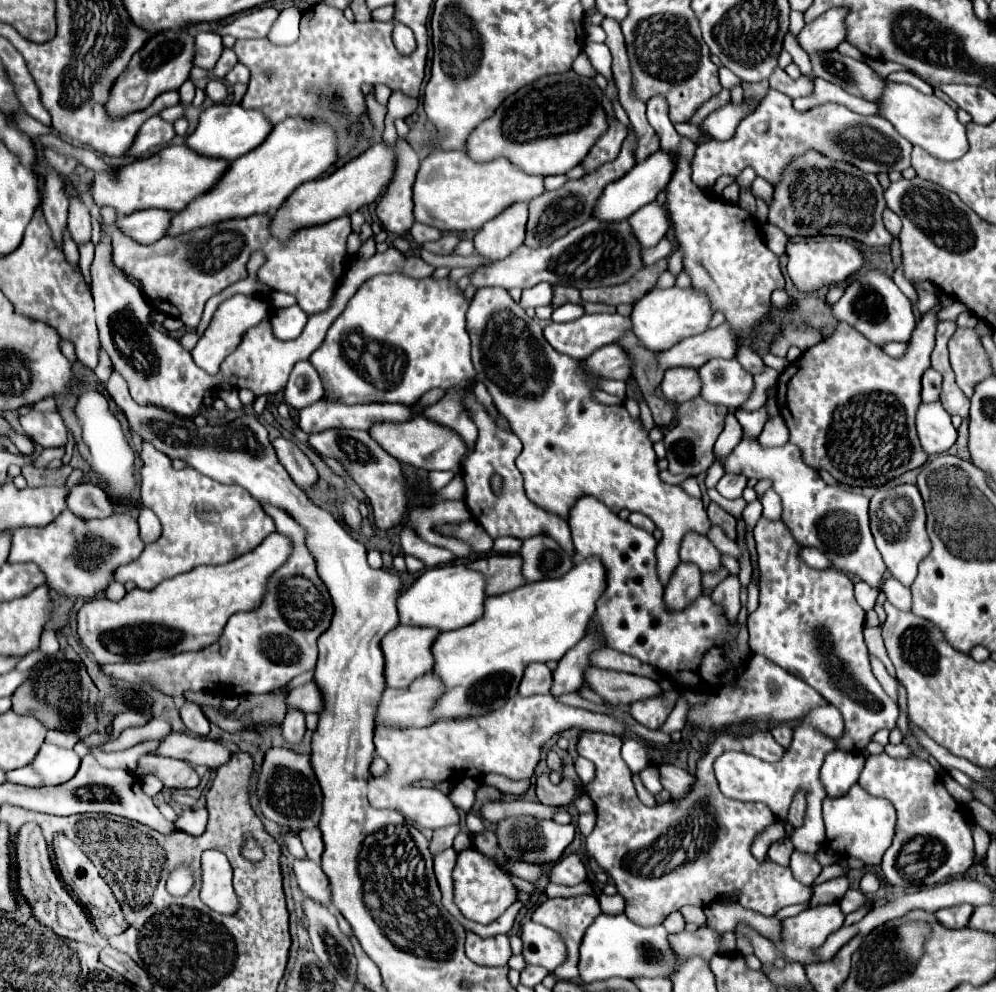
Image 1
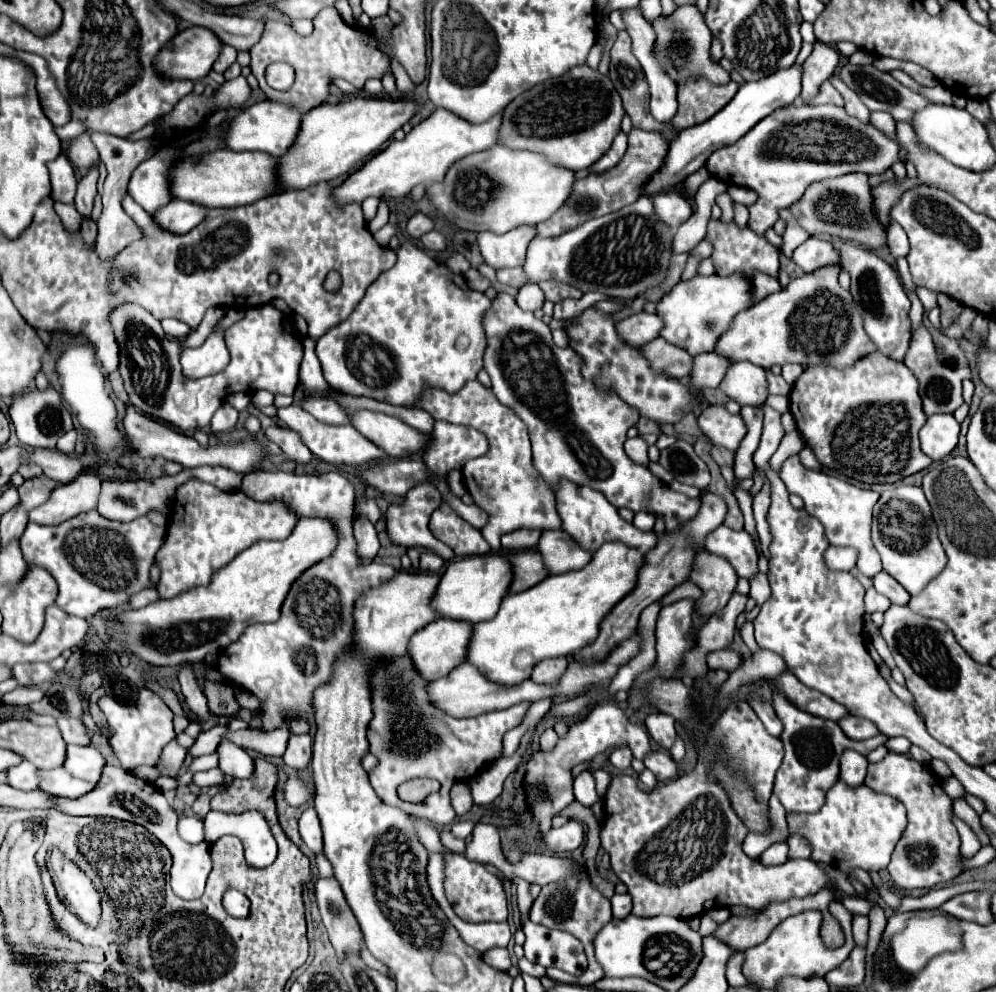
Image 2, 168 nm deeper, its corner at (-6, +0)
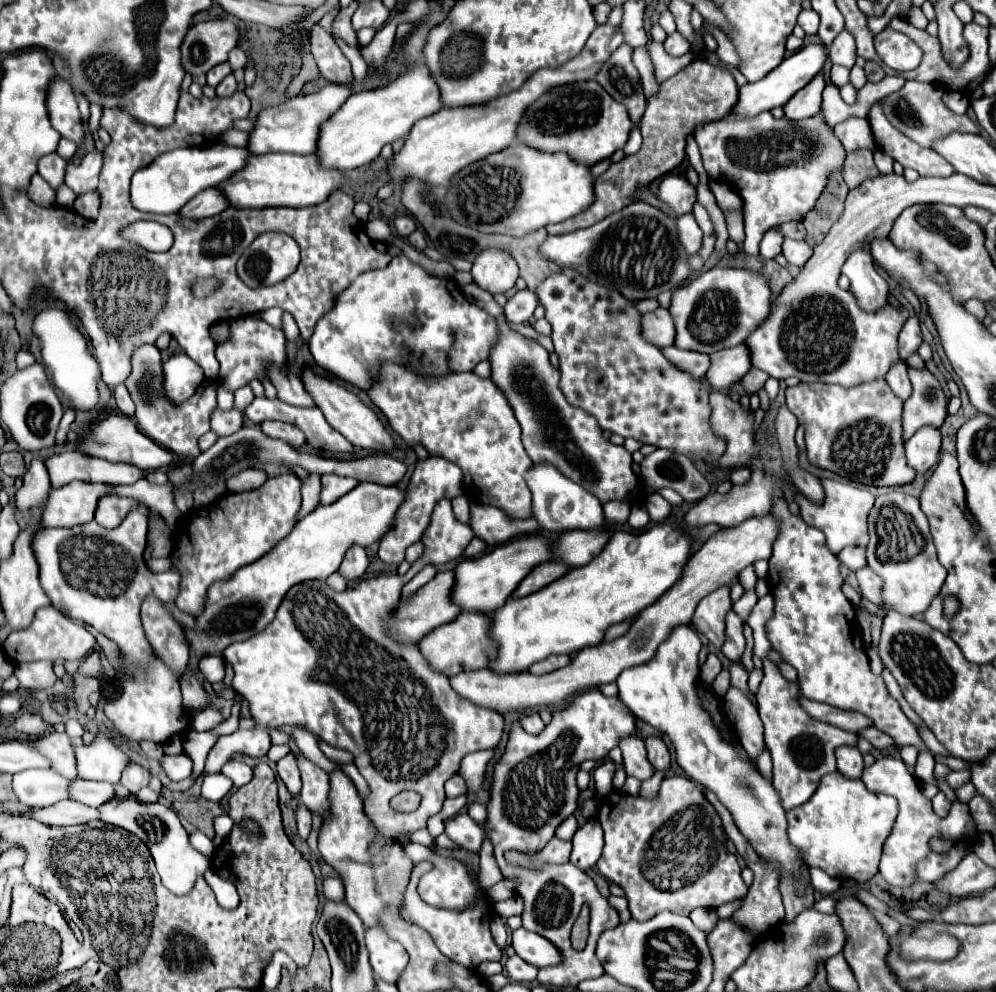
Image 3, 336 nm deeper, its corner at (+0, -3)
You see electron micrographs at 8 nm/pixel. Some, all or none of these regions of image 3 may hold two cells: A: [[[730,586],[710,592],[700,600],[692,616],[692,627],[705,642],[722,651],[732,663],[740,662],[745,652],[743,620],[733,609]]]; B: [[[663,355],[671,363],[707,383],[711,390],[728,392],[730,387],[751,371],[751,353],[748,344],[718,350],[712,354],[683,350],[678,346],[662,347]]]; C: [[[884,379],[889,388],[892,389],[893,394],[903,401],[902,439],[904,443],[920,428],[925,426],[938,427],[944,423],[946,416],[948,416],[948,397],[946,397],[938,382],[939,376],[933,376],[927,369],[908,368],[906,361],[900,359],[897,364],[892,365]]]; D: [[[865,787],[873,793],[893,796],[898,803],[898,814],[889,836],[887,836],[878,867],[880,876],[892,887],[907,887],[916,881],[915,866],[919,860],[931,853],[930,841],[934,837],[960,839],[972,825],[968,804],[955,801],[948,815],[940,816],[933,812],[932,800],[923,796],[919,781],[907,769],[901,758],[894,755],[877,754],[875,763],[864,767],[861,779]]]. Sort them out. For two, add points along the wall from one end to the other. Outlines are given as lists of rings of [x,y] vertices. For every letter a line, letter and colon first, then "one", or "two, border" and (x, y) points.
A: two, border (732, 611), (725, 617), (725, 636), (721, 646), (722, 650)
B: two, border (710, 354), (710, 366), (703, 376), (705, 380)
C: two, border (908, 368), (907, 375), (911, 385), (911, 393), (904, 403)
D: one

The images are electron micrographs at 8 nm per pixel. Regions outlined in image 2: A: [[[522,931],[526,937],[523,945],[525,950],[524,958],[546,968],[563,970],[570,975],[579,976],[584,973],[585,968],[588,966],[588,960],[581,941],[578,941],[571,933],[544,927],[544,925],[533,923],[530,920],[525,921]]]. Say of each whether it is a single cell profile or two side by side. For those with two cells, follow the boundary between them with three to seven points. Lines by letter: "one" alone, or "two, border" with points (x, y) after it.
A: one

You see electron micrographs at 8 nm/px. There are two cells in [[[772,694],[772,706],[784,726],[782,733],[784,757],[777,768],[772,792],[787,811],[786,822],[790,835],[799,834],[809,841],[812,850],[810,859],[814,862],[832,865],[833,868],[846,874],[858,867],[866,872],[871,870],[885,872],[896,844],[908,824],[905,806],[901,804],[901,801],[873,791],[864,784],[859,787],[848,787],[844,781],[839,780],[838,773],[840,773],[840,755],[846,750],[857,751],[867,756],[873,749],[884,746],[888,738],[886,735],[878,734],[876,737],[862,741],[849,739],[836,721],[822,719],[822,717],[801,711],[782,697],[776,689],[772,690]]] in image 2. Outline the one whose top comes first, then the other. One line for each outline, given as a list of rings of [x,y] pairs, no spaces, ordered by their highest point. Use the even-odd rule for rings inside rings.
[[[776,689],[772,690],[772,694],[772,706],[784,726],[784,757],[777,768],[772,792],[778,797],[787,814],[817,813],[825,804],[829,789],[839,780],[840,755],[846,750],[852,750],[867,756],[873,749],[884,746],[888,738],[886,735],[878,734],[862,741],[849,739],[836,721],[801,711],[782,697]]]
[[[837,780],[817,813],[787,814],[786,822],[790,835],[799,834],[809,841],[811,860],[832,865],[848,874],[858,867],[866,872],[885,872],[908,819],[901,801],[873,791],[864,784],[852,788]]]

